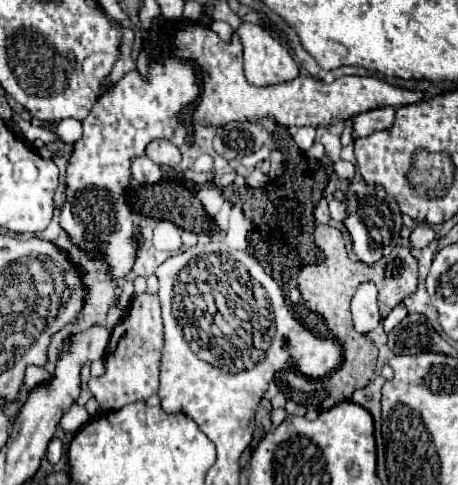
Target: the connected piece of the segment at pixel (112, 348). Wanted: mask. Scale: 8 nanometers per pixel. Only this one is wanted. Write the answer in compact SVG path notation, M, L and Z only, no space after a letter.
M142 292L132 296L132 302L114 326L104 358L104 374L92 376L88 382L90 392L100 402L102 410L112 412L126 404L148 400L152 394L158 394L158 376L160 376L160 356L162 356L162 316L158 294Z

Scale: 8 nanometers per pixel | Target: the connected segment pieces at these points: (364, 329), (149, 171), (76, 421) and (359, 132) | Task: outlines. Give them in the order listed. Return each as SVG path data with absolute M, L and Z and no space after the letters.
M372 280L356 288L352 298L352 318L354 318L354 328L362 334L368 334L380 324L382 316L378 312L378 288Z
M140 156L132 162L132 176L136 184L158 184L162 180L162 170L148 156Z
M72 404L72 408L62 416L60 426L64 432L78 432L78 428L82 428L88 420L90 420L90 414L86 412L86 408Z
M390 106L358 114L356 118L352 118L354 132L360 138L360 136L370 136L374 132L386 130L386 128L390 128L390 124L394 124L394 116L396 116L396 110Z

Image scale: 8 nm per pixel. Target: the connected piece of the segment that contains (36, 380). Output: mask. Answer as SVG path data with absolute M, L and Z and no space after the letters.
M28 366L28 368L26 368L24 386L26 386L28 390L32 390L36 384L40 384L40 382L44 382L44 380L48 380L48 378L50 378L50 374L48 374L44 368L40 368L40 366Z

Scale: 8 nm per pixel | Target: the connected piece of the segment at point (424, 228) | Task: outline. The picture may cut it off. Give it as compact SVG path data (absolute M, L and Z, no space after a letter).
M418 224L410 234L410 244L414 248L426 248L434 240L434 230L430 224Z

